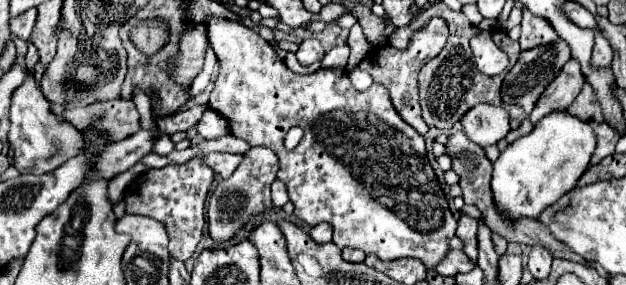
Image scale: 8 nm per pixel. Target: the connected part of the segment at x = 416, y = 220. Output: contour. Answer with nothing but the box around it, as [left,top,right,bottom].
[206,18,456,268]

